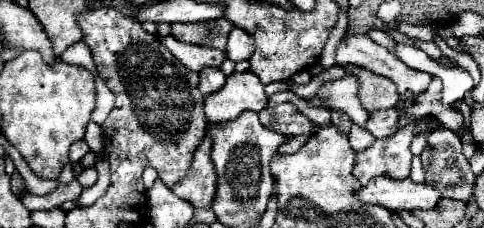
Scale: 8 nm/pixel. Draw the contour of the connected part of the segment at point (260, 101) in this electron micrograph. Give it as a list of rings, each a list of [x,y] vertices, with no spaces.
[[[237,73],[227,79],[221,91],[205,97],[205,117],[211,123],[233,121],[243,111],[259,113],[267,107],[267,101],[269,97],[255,73]]]

